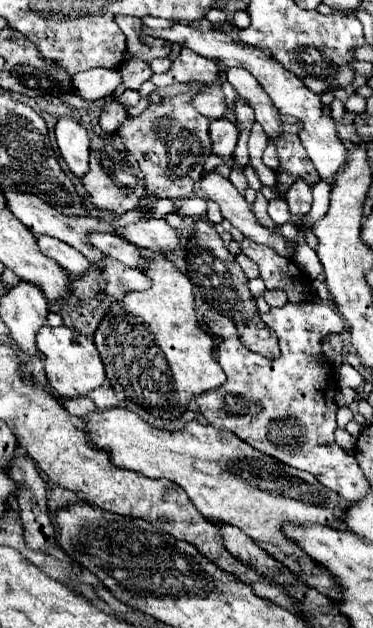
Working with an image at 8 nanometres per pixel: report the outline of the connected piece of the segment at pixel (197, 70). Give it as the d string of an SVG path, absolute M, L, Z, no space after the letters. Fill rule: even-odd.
M182 48L180 56L172 62L172 68L166 74L152 74L150 82L156 88L164 88L176 82L190 82L190 80L196 80L208 86L216 76L218 76L218 66L212 60L198 56L188 48Z

